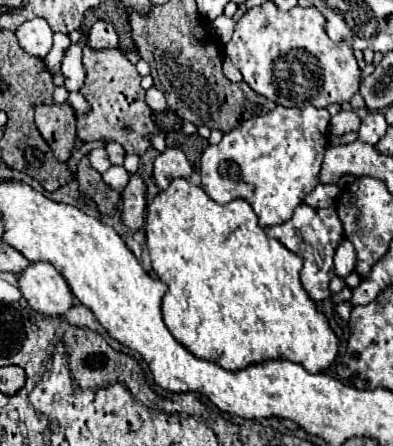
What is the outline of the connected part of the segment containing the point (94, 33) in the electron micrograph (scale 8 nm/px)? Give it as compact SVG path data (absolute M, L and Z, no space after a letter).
M96 22L88 34L88 45L90 48L114 48L118 46L118 36L112 24Z

